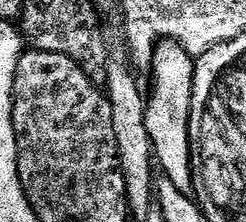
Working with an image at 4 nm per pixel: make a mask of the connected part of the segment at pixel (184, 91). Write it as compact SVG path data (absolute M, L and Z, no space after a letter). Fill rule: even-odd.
M162 39L157 42L153 49L153 90L148 90L147 104L145 106L145 123L147 135L153 144L153 156L160 172L175 183L179 188L186 191L193 188L193 161L189 157L189 107L193 94L193 67L195 58L190 55L177 41Z

